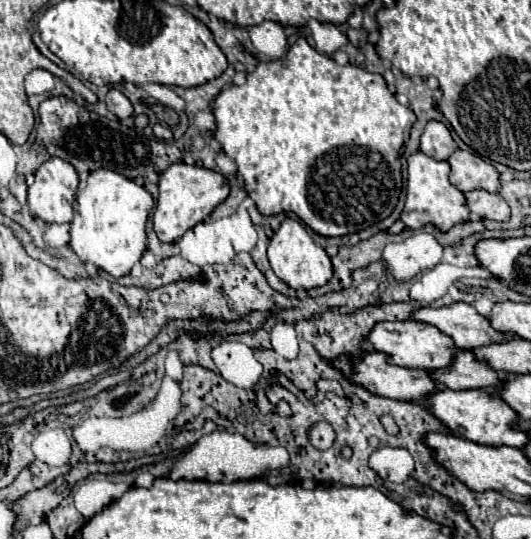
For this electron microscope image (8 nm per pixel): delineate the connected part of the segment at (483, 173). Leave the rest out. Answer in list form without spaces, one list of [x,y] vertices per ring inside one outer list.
[[[458,149],[450,155],[448,163],[452,167],[450,183],[458,187],[462,193],[468,193],[474,189],[496,193],[500,189],[498,171],[494,169],[494,165],[486,163],[482,157]]]

